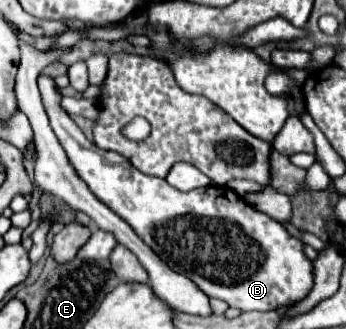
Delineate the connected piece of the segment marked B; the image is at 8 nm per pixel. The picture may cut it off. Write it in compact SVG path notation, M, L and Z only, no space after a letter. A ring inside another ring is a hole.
M41 75L39 79L37 79L37 83L39 83L39 91L41 91L41 97L43 97L43 105L45 105L45 111L47 111L47 115L49 115L49 121L51 121L51 127L53 127L53 131L55 131L55 135L57 135L57 139L59 139L59 143L63 145L63 149L65 149L65 153L67 153L67 157L69 157L69 161L71 161L71 165L75 167L75 171L79 173L79 177L89 185L89 189L91 189L91 193L99 199L99 201L103 201L105 205L109 205L109 209L113 209L123 221L127 221L131 227L133 227L133 231L173 269L173 271L177 271L177 273L181 273L181 275L187 275L205 295L209 295L209 297L217 297L217 299L223 299L223 301L227 301L229 303L229 307L237 307L237 309L241 309L241 311L275 311L277 307L281 307L281 305L293 305L293 303L297 303L297 301L301 301L301 299L305 299L307 295L309 295L309 291L311 291L311 287L313 287L313 263L305 257L305 253L303 253L303 243L301 241L297 241L295 237L291 237L285 229L283 229L283 225L281 223L277 223L275 219L271 219L269 215L265 215L265 213L261 213L261 211L257 211L255 207L251 207L249 203L245 203L235 191L231 191L229 187L217 187L217 185L209 185L209 187L203 187L203 189L193 189L193 191L187 191L187 193L183 193L183 191L179 191L179 189L173 189L165 179L159 179L159 177L151 177L151 175L145 175L145 173L141 173L139 169L135 169L123 155L119 155L119 153L115 153L115 151L105 151L105 149L99 149L97 145L93 145L91 141L87 141L85 139L85 135L81 133L81 129L75 125L75 121L61 109L61 105L59 105L59 101L61 101L61 93L59 93L59 89L57 89L57 85L55 85L55 81L51 79L51 77L47 77L47 75Z

